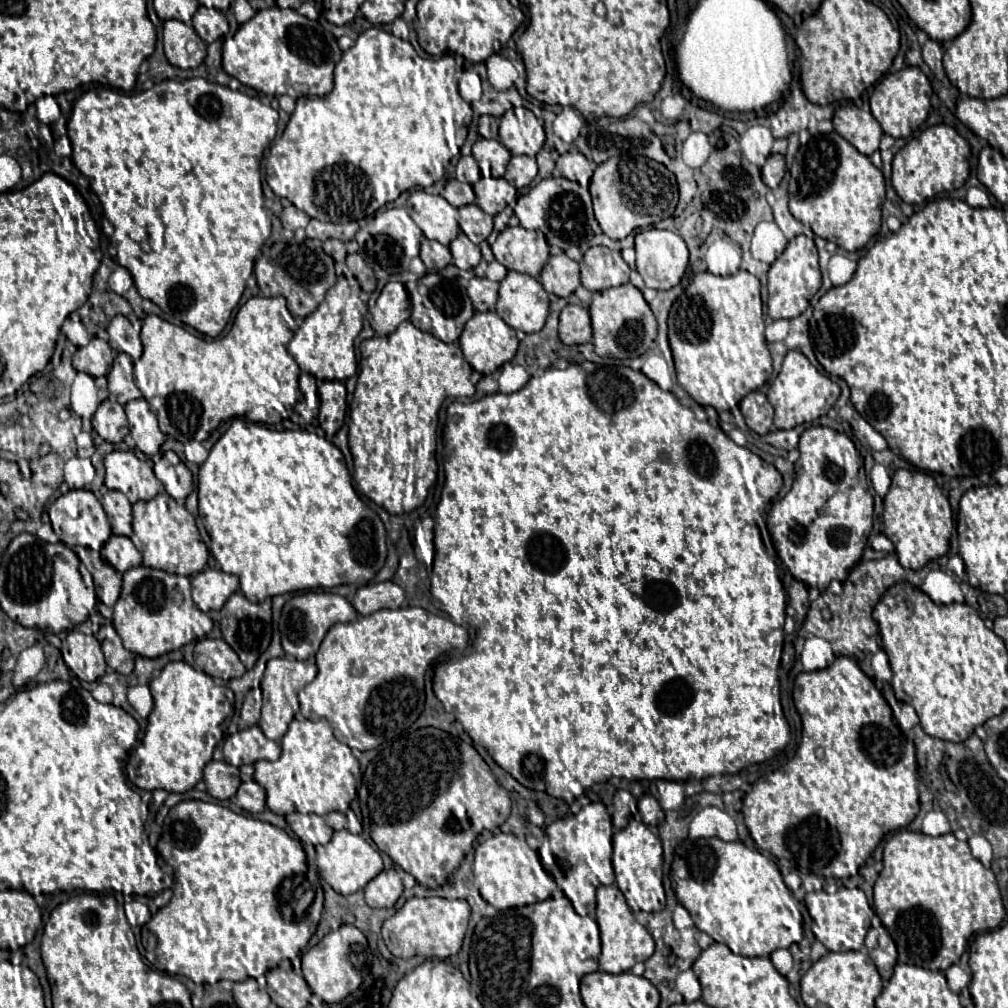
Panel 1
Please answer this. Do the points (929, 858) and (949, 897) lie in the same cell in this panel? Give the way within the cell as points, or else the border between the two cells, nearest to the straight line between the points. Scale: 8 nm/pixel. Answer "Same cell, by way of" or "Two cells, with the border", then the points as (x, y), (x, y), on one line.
Same cell, by way of (924, 871)

